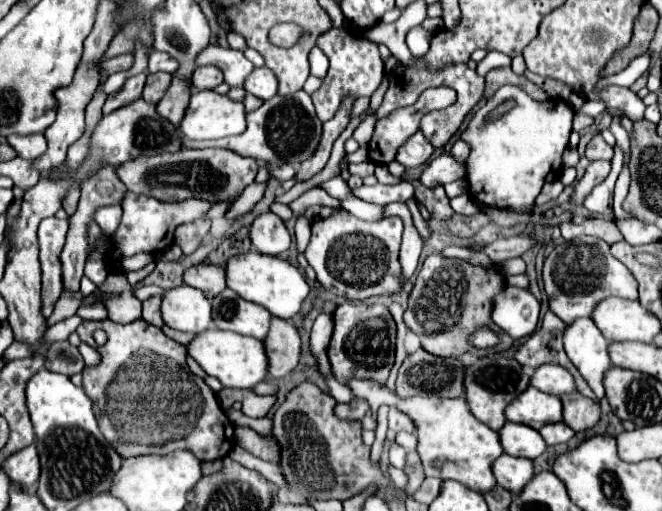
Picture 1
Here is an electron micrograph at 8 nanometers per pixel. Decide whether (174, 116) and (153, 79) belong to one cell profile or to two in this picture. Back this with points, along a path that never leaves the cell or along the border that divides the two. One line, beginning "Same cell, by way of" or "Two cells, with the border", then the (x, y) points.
Two cells, with the border (155, 104), (158, 104), (160, 99), (166, 94), (173, 76)

